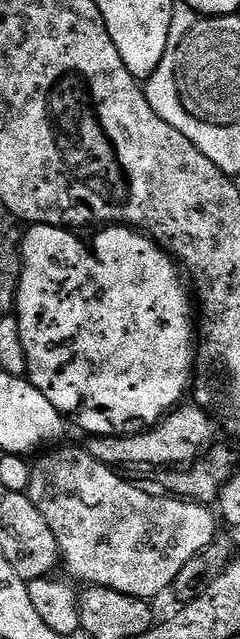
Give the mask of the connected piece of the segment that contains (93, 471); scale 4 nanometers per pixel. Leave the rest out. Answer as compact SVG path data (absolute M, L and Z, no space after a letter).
M66 446L44 453L44 458L31 466L31 479L26 491L37 512L45 516L45 524L49 524L57 540L62 569L67 569L68 576L82 584L104 586L131 598L155 600L162 590L170 591L175 585L177 572L181 572L195 554L200 554L210 542L215 541L216 515L197 502L174 496L154 498L138 490L133 483L126 482L119 475L122 473L93 460L87 449Z

